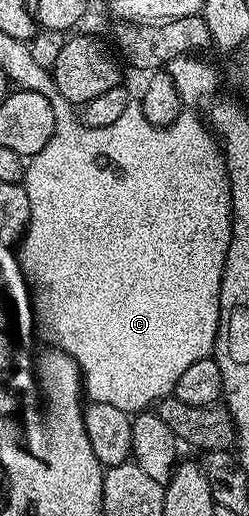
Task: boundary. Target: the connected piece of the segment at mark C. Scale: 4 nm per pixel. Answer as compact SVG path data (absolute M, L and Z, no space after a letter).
M128 104L125 112L121 112L109 127L111 130L104 130L102 126L84 126L79 120L56 121L49 144L45 144L45 148L32 156L25 166L22 183L29 196L29 224L17 255L30 287L38 333L43 333L52 347L73 356L83 375L83 388L90 401L113 404L121 408L121 412L134 416L168 397L181 372L185 372L193 360L205 357L203 342L212 341L213 295L223 275L231 243L231 183L227 180L227 165L216 135L208 129L204 119L202 122L189 108L183 108L175 122L157 127L146 120L138 105Z

